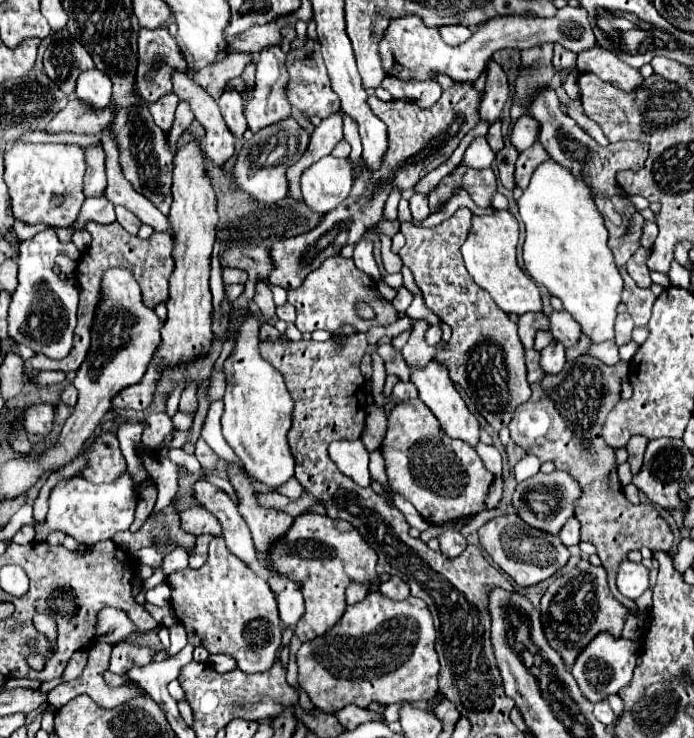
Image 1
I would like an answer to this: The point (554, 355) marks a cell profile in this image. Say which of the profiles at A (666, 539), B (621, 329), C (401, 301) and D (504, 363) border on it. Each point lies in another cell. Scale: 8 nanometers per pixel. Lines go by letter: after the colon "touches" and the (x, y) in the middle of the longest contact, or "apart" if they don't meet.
A: touches (546, 371)
B: apart
C: apart
D: apart

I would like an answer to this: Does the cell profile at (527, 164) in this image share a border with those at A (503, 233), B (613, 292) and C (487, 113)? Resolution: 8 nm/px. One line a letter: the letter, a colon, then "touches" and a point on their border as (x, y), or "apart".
A: apart
B: touches (533, 170)
C: apart

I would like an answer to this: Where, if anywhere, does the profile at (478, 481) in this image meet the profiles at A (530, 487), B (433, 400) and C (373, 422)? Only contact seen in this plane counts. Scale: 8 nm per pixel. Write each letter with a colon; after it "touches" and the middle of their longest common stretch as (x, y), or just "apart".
A: apart
B: touches (442, 427)
C: touches (385, 433)

